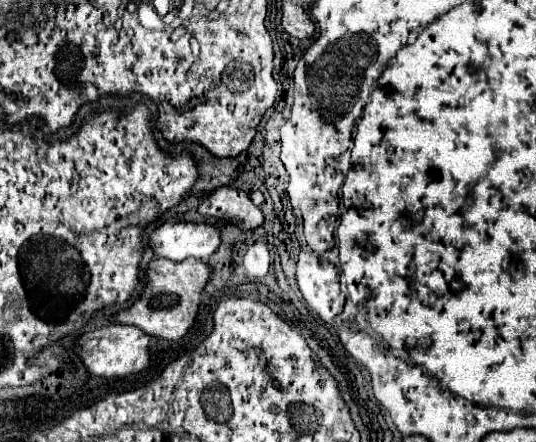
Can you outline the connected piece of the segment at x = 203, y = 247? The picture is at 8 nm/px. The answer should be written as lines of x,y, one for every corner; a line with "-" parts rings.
164,222
150,236
156,256
174,262
186,260
190,256
206,262
218,250
220,242
220,230
208,222

